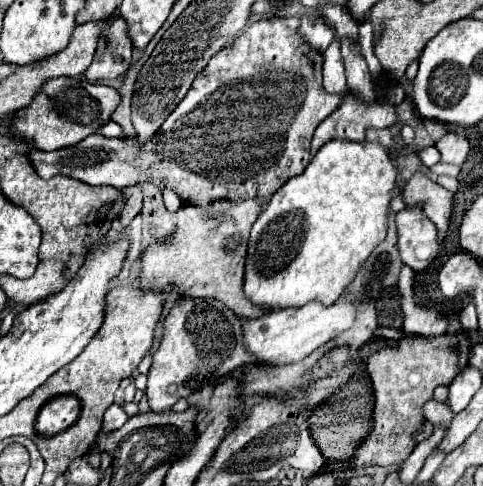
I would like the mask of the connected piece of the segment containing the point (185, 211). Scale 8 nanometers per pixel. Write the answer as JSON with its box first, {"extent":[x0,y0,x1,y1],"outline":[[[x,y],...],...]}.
{"extent":[136,198,266,320],"outline":[[[220,198],[210,202],[204,210],[200,206],[182,206],[178,214],[176,230],[170,238],[148,246],[138,262],[140,272],[136,284],[142,292],[164,292],[168,286],[176,288],[184,298],[216,298],[224,302],[242,320],[250,316],[262,316],[266,308],[254,308],[250,300],[242,296],[242,260],[246,256],[246,244],[250,226],[260,216],[262,204],[256,198],[228,200]]]}

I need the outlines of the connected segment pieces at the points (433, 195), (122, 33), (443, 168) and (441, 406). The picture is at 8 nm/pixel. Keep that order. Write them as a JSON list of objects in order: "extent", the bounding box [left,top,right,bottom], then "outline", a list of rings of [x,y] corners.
[{"extent":[402,172,452,240],"outline":[[[414,172],[404,184],[402,200],[408,208],[422,208],[424,216],[436,224],[440,240],[446,236],[448,218],[452,212],[452,192],[432,182],[426,174]]]},{"extent":[84,16,133,82],"outline":[[[120,16],[106,18],[98,36],[98,48],[92,64],[84,72],[84,80],[98,82],[120,78],[130,68],[133,46],[126,36],[126,22]]]},{"extent":[431,163,461,177],"outline":[[[438,163],[432,166],[431,170],[433,173],[437,175],[447,175],[451,177],[457,177],[460,173],[461,167],[445,163]]]},{"extent":[424,400,454,432],"outline":[[[430,400],[424,406],[424,418],[430,418],[430,422],[434,426],[442,426],[444,432],[448,432],[454,412],[450,410],[450,406],[446,402],[438,402],[438,400]]]}]

